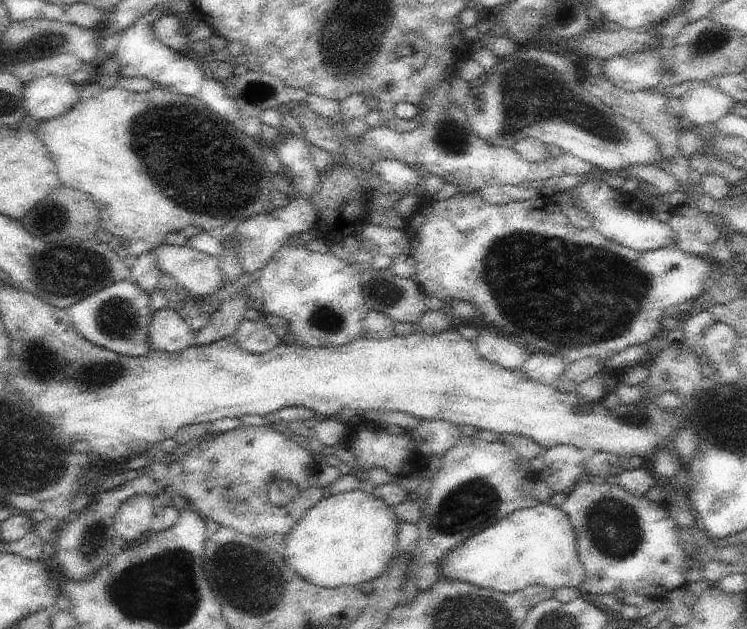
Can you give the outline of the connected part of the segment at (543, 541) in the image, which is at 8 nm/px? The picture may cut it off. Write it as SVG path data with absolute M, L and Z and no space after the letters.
M539 502L533 507L515 510L496 524L462 542L438 561L438 578L460 580L501 593L518 593L530 585L554 590L574 586L581 590L586 573L578 558L579 547L568 514L559 506Z

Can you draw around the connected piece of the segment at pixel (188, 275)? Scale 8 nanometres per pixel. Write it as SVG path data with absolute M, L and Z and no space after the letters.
M163 243L156 248L156 266L200 297L214 296L224 286L221 259L190 246Z

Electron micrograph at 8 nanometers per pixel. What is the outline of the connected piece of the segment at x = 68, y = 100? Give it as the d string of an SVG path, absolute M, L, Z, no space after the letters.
M66 76L40 77L24 86L26 114L38 122L46 122L46 120L66 114L78 100L80 100L80 85L72 83Z

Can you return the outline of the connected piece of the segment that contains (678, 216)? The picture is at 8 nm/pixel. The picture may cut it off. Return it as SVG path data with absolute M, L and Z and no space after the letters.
M688 203L675 206L666 223L676 232L678 248L700 258L708 258L714 252L716 240L724 235L706 212Z

